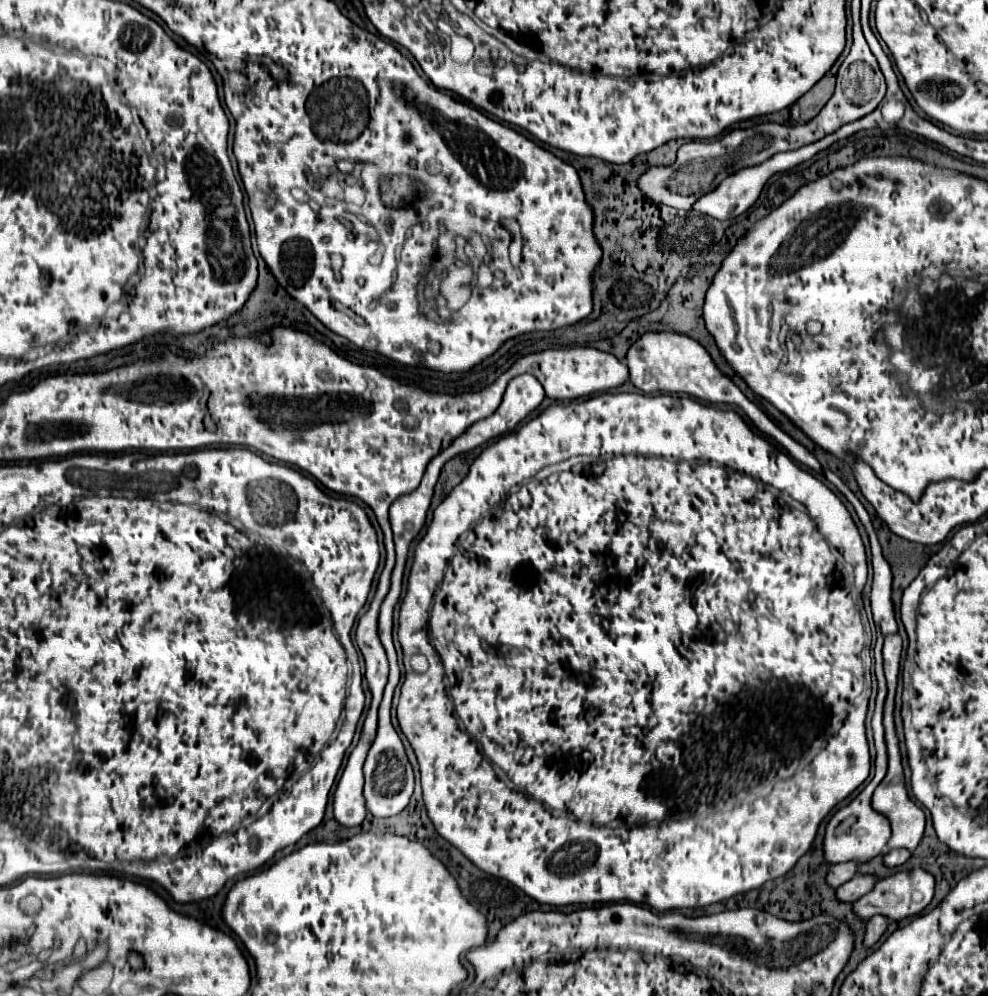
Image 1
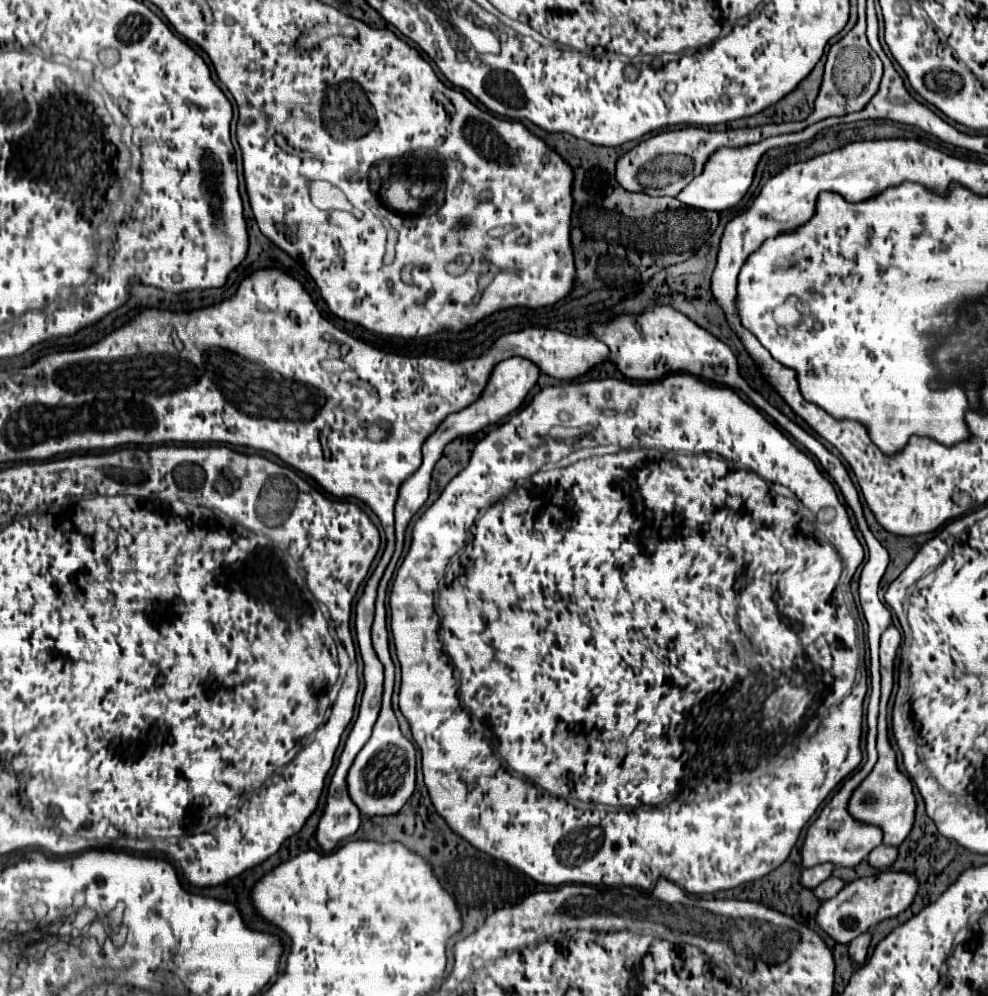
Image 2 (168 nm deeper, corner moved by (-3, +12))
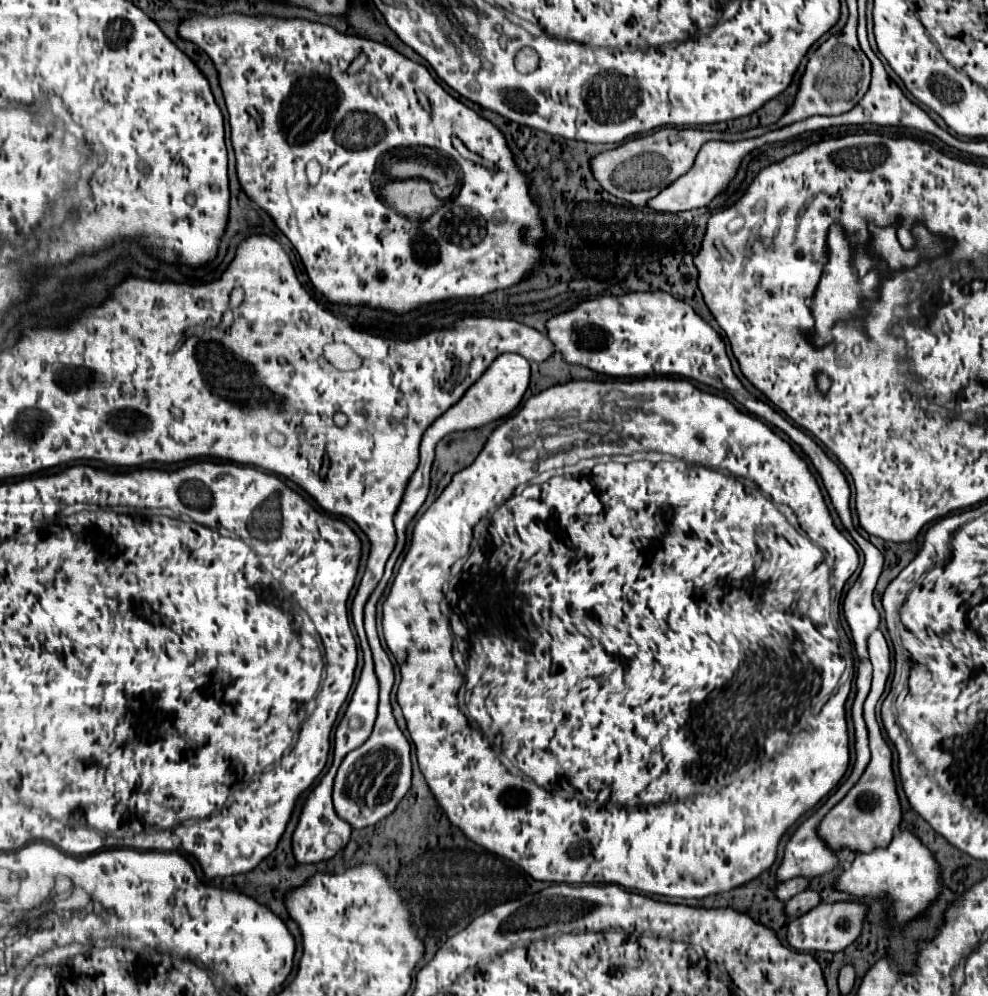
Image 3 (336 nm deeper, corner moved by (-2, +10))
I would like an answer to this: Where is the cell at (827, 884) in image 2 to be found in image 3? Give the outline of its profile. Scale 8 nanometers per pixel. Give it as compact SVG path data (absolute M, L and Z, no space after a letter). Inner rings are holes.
M805 890L805 892L799 892L797 896L793 896L793 898L787 902L785 910L787 910L787 916L797 918L797 916L809 912L811 908L819 906L819 902L821 902L821 896L819 896L817 890Z

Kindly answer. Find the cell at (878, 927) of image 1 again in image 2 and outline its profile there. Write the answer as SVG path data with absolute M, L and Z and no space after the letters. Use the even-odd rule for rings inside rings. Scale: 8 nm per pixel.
M866 932L866 934L858 936L856 940L852 940L850 946L848 946L848 956L850 956L850 960L852 960L854 964L862 966L864 960L866 960L868 946L870 946L870 932Z

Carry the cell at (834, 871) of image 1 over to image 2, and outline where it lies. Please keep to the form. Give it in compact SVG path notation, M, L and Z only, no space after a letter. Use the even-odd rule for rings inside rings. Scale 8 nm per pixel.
M818 864L814 868L808 868L800 874L800 884L804 888L816 888L820 882L824 882L826 878L830 878L832 874L832 864Z

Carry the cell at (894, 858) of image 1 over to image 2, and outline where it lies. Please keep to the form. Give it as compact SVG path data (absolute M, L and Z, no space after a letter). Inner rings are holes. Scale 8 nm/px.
M880 844L880 846L876 846L876 848L868 854L868 864L870 864L872 868L886 870L886 868L890 868L890 866L896 862L896 858L898 858L898 848Z

